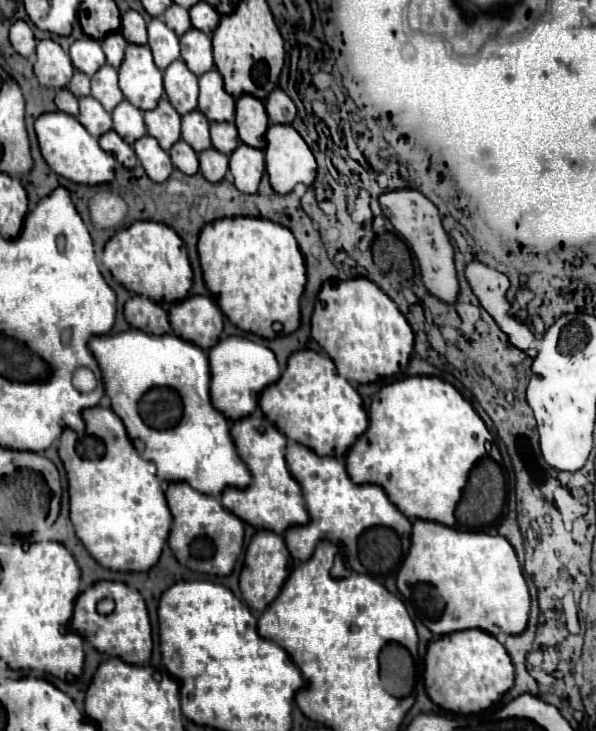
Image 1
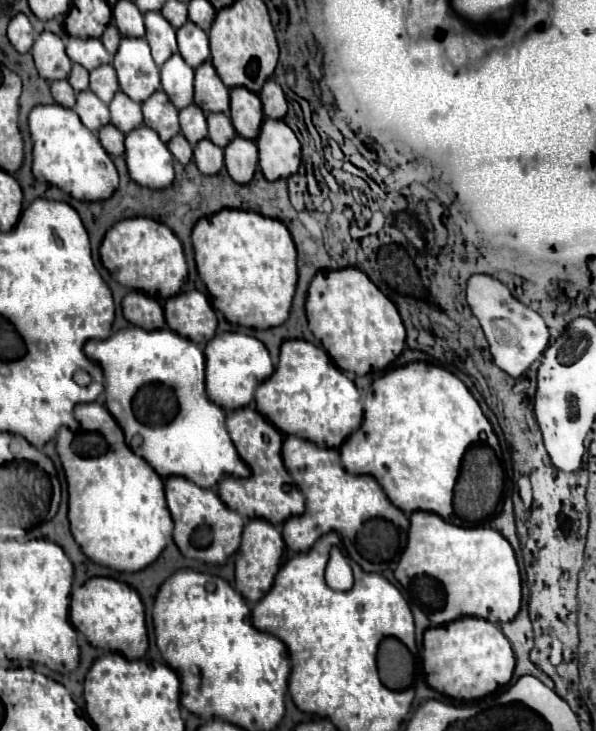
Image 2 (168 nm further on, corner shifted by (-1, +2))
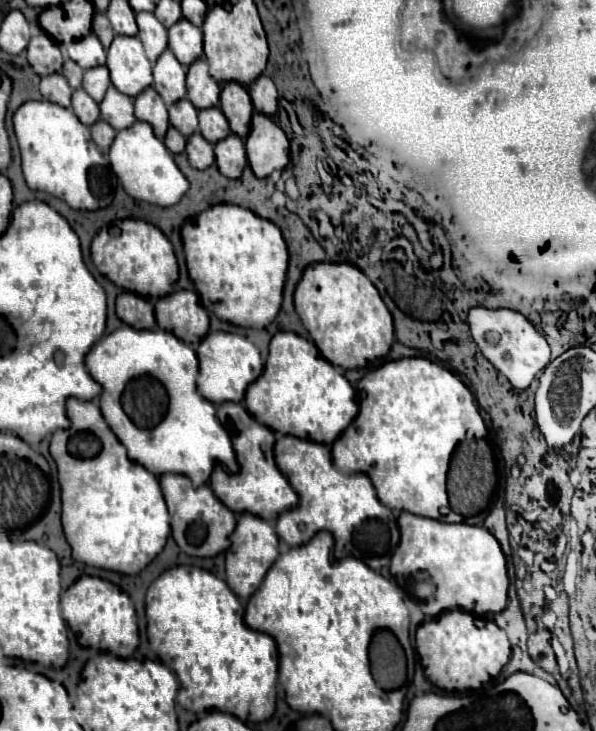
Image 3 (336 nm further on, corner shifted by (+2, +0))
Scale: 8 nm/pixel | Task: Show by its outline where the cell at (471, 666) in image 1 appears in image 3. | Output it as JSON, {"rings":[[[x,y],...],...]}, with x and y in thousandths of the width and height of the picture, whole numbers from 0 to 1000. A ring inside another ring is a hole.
{"rings":[[[748,836],[735,847],[708,852],[698,863],[698,888],[718,932],[748,945],[805,943],[839,921],[859,893],[852,871],[826,847],[802,855],[799,844],[779,836]]]}

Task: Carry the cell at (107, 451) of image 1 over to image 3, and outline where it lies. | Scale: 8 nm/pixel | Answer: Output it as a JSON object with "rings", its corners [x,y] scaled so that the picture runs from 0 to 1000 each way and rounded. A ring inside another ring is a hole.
{"rings":[[[114,546],[111,565],[121,584],[87,595],[84,622],[97,636],[104,721],[121,748],[121,762],[134,770],[208,787],[235,784],[275,751],[282,732],[289,732],[272,680],[272,650],[262,655],[262,650],[215,628],[208,609],[188,595],[154,549]]]}

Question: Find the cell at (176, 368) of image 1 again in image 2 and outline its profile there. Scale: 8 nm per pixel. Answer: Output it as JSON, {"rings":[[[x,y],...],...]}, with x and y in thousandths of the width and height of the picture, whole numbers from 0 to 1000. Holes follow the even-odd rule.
{"rings":[[[210,447],[173,466],[146,466],[143,486],[159,494],[176,513],[176,554],[210,592],[213,609],[227,622],[240,625],[270,653],[304,650],[341,669],[357,669],[381,653],[418,653],[421,644],[408,636],[398,614],[378,584],[378,565],[347,546],[344,538],[344,486],[317,464],[300,461],[287,450],[243,453],[233,447]]]}

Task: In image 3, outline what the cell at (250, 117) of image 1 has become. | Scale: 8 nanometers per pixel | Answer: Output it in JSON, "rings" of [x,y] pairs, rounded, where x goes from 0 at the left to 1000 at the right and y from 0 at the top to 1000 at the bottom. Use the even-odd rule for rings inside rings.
{"rings":[[[379,114],[369,127],[369,149],[379,157],[389,182],[413,190],[426,155],[416,124],[403,119],[403,114]]]}

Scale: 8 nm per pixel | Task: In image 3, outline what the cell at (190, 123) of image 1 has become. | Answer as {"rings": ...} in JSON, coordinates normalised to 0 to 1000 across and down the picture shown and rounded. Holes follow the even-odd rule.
{"rings":[[[302,135],[285,146],[285,171],[295,174],[309,187],[319,187],[332,176],[332,152],[315,141],[315,135]]]}

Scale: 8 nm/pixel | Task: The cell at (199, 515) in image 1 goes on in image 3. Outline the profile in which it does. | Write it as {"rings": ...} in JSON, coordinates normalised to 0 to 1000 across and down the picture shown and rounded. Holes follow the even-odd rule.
{"rings":[[[272,650],[268,663],[285,702],[289,735],[309,756],[326,762],[362,762],[386,748],[386,732],[396,724],[396,707],[362,683],[352,663],[326,669],[319,655],[309,650]]]}

